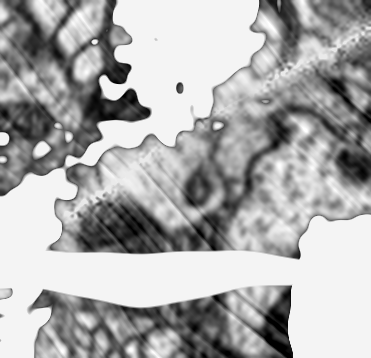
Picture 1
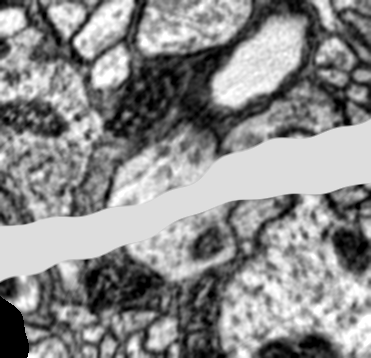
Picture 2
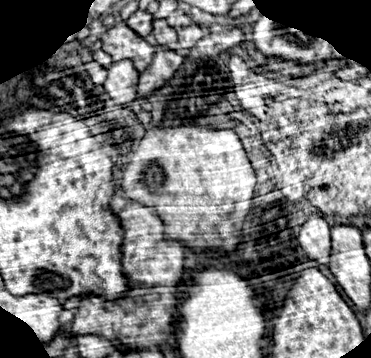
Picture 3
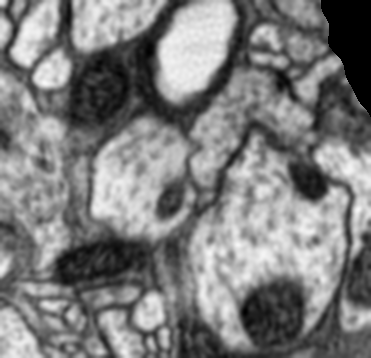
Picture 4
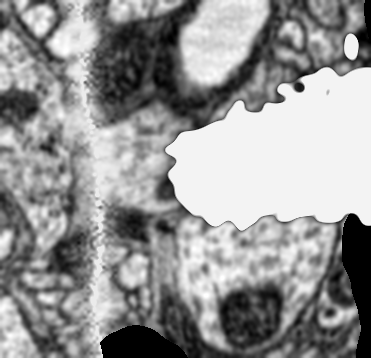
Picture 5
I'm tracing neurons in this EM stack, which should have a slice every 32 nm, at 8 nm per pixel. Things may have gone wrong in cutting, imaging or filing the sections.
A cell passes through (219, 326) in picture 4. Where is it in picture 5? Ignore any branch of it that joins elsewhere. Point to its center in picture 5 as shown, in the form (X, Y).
(246, 270)

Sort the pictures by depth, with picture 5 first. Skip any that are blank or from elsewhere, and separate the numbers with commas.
5, 4, 3, 2, 1

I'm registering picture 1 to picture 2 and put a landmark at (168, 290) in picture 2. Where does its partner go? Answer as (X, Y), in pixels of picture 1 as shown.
(171, 237)

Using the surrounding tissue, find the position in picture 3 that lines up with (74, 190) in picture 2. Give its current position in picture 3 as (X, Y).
(261, 121)

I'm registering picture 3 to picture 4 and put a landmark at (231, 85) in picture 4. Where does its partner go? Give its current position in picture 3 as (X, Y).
(164, 320)

